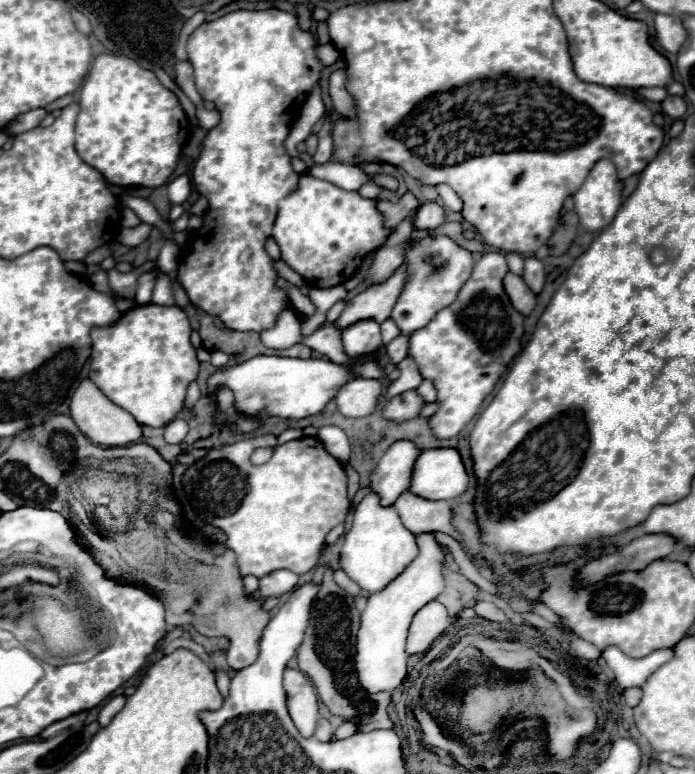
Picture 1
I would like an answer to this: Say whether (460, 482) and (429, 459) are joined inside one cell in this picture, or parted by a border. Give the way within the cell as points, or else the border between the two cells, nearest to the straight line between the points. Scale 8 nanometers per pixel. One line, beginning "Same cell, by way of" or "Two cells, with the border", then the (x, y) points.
Same cell, by way of (442, 471)

